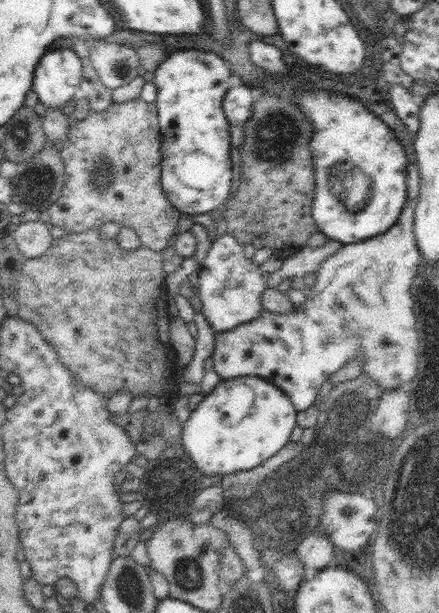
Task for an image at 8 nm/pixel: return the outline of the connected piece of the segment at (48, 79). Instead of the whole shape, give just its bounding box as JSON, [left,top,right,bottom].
[33,49,83,110]

